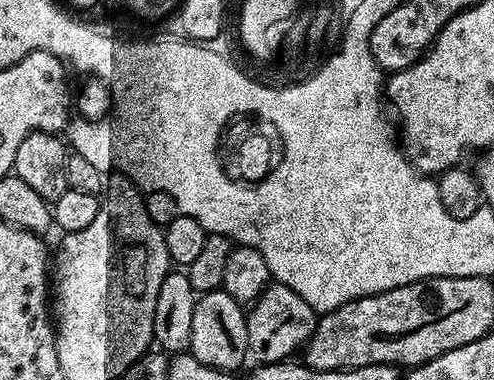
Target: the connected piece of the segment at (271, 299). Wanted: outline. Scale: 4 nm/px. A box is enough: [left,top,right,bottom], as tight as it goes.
[246,281,318,364]

